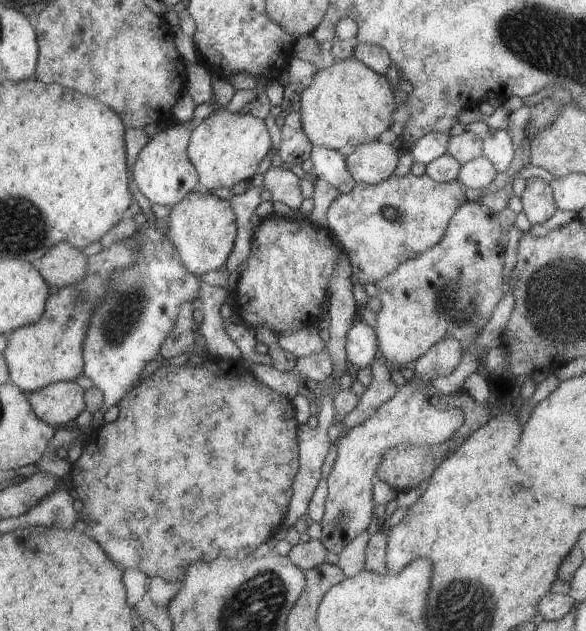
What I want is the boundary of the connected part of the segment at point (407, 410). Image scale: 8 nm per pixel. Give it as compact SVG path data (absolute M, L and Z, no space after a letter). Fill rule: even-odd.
M446 337L433 344L415 360L412 381L398 386L396 392L380 403L360 424L346 429L336 440L337 455L327 476L327 495L323 508L319 541L327 551L338 554L355 536L366 531L372 518L373 480L383 454L398 445L428 445L443 443L463 423L460 409L439 411L428 403L424 387L436 377L450 374L461 362L462 345Z

